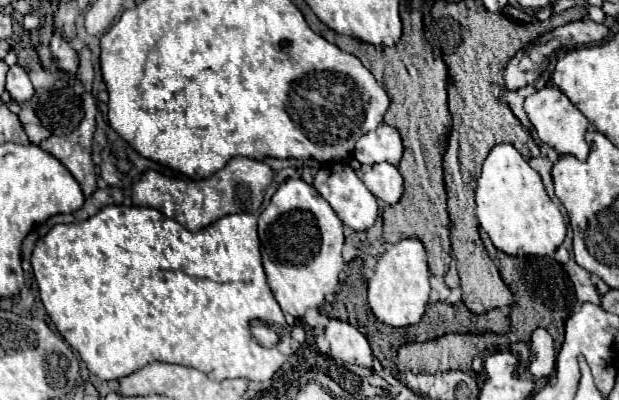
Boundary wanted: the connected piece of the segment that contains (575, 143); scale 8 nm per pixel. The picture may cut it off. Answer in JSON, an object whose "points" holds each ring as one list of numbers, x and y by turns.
{"points":[[546,86,546,88,534,92,532,96,528,96,524,108,528,112,528,118,530,118,532,126,538,132,538,138,544,144,554,148,560,156,572,154,578,160,586,160,588,158,588,144,584,140,584,134,588,130,588,120,556,86]]}

